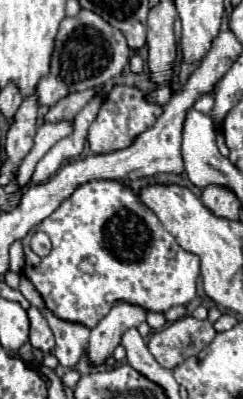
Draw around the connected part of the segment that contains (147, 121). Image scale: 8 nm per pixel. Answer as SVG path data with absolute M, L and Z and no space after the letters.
M116 85L110 95L104 99L104 109L100 109L96 121L90 125L88 131L88 143L94 153L112 153L118 149L128 147L144 129L152 127L156 117L162 113L160 105L148 103L144 99L144 91L136 87L126 87L126 85Z

